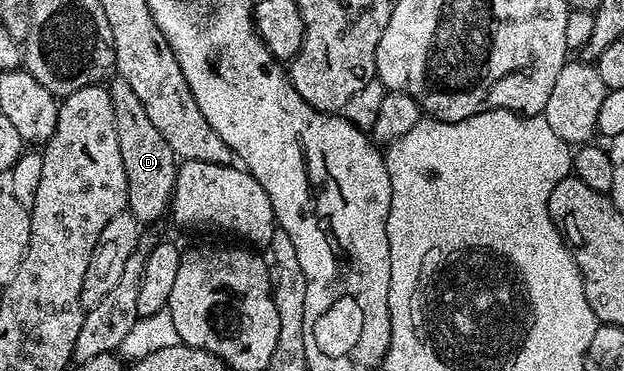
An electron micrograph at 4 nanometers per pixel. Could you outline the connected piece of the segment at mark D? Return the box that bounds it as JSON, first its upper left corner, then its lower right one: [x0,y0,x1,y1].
[109,78,177,225]

